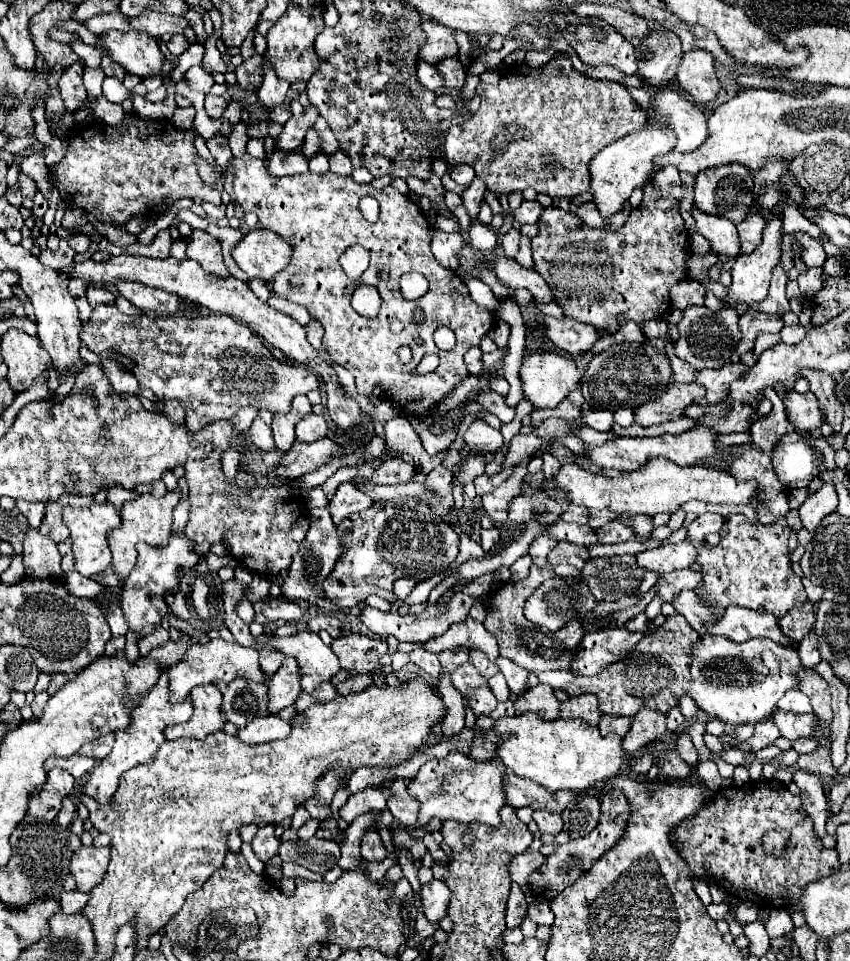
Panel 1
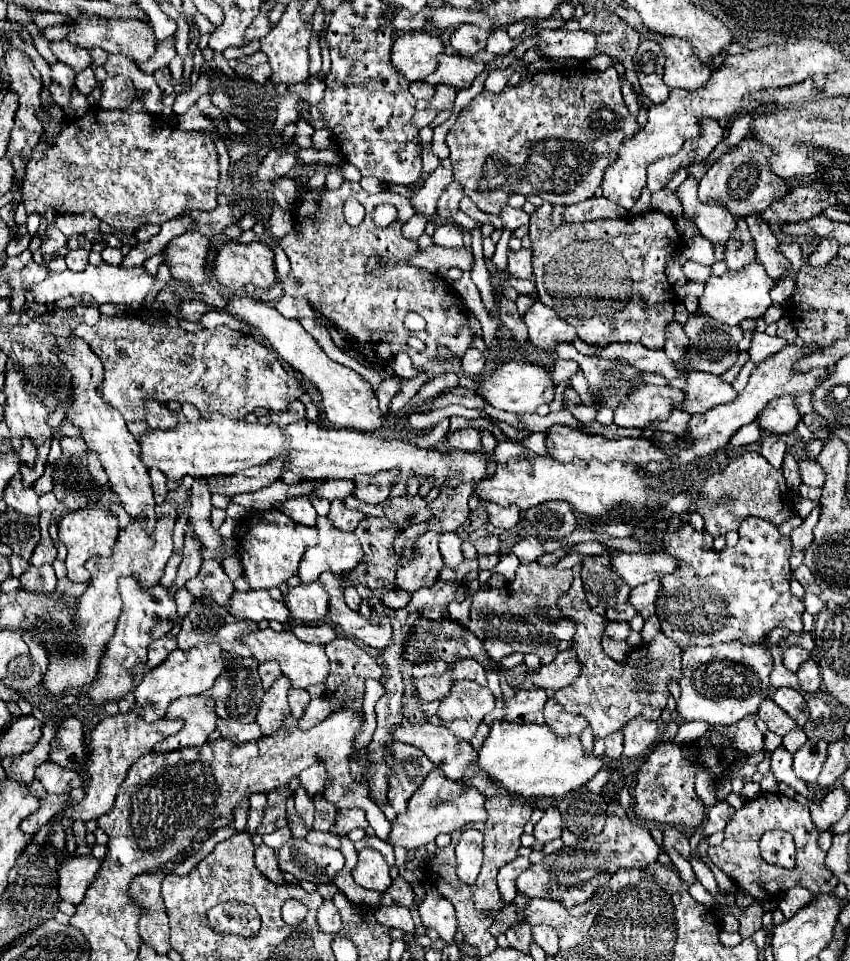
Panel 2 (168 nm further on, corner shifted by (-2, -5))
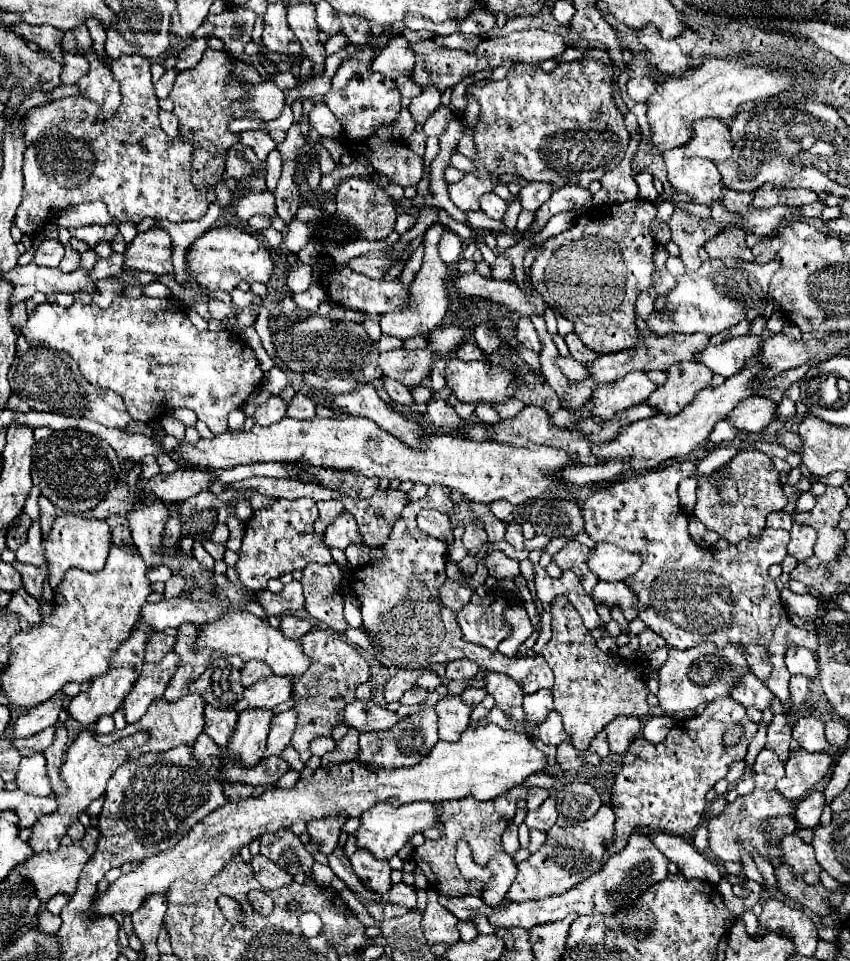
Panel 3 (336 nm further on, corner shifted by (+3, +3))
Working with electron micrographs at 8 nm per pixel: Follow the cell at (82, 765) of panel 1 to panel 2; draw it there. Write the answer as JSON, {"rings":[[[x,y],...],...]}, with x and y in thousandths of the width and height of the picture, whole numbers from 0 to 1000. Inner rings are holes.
{"rings":[[[51,793],[48,797],[44,797],[41,812],[46,812],[55,824],[65,824],[65,826],[79,826],[81,822],[98,818],[95,805],[86,801],[76,801],[62,793]]]}

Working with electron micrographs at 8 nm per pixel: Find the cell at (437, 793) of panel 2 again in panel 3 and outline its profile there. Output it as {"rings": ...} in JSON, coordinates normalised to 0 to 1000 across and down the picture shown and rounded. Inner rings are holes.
{"rings":[[[442,835],[442,839],[438,839],[426,847],[426,857],[419,864],[419,874],[421,882],[438,887],[442,893],[459,893],[468,889],[468,884],[475,878],[480,878],[489,866],[499,866],[501,862],[513,862],[513,860],[518,860],[515,837],[487,835],[487,837],[461,839],[459,835]]]}

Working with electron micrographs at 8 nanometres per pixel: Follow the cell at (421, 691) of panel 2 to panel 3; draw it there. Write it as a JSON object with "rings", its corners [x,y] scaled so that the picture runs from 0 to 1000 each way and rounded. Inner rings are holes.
{"rings":[[[468,697],[454,712],[454,718],[452,718],[452,726],[456,730],[466,730],[473,726],[475,720],[480,720],[489,708],[494,706],[494,697]]]}

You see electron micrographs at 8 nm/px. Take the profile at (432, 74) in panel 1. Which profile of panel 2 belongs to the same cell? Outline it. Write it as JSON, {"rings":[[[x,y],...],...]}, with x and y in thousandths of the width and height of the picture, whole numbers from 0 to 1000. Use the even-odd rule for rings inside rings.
{"rings":[[[484,85],[481,87],[481,94],[484,98],[491,102],[491,104],[507,104],[509,98],[512,98],[512,92],[500,87],[500,85]]]}

